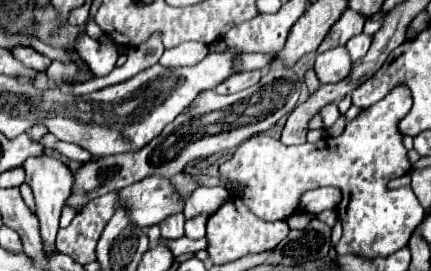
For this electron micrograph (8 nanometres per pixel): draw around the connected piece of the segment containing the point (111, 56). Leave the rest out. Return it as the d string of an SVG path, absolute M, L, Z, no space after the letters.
M80 33L74 41L74 51L80 55L80 59L84 59L84 63L88 63L96 77L104 77L116 67L118 49L110 41L96 41L86 33Z

